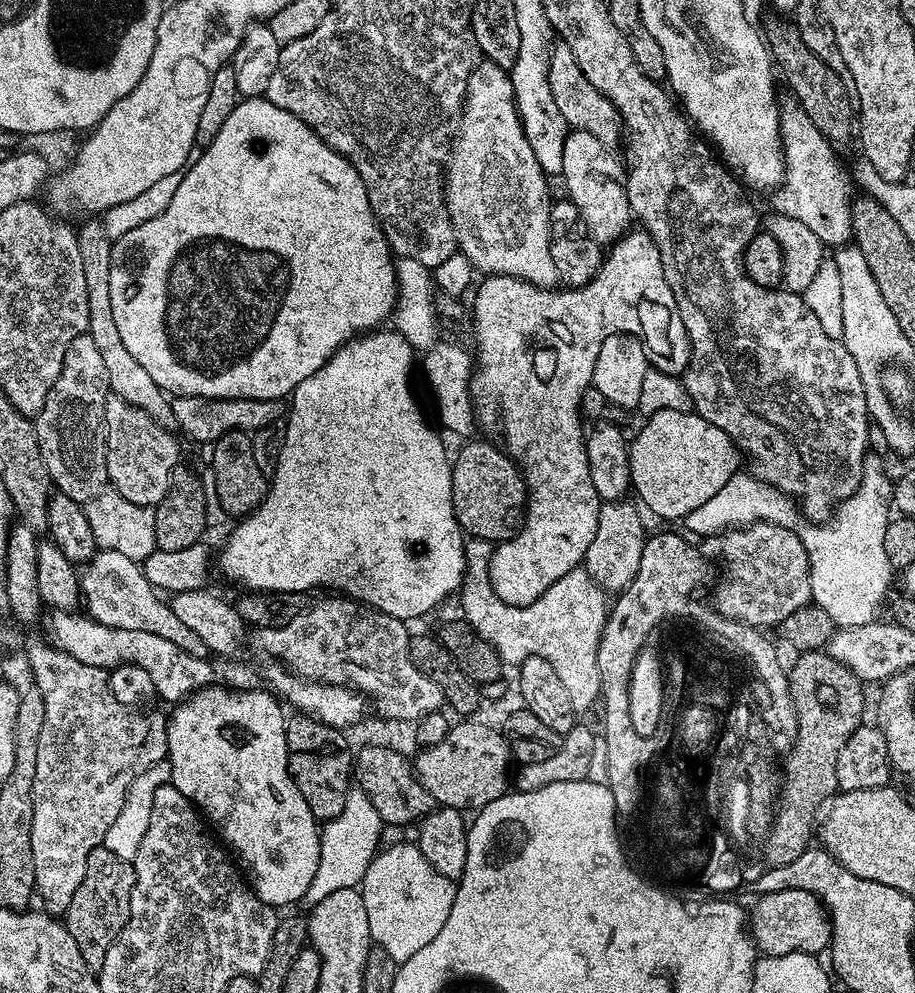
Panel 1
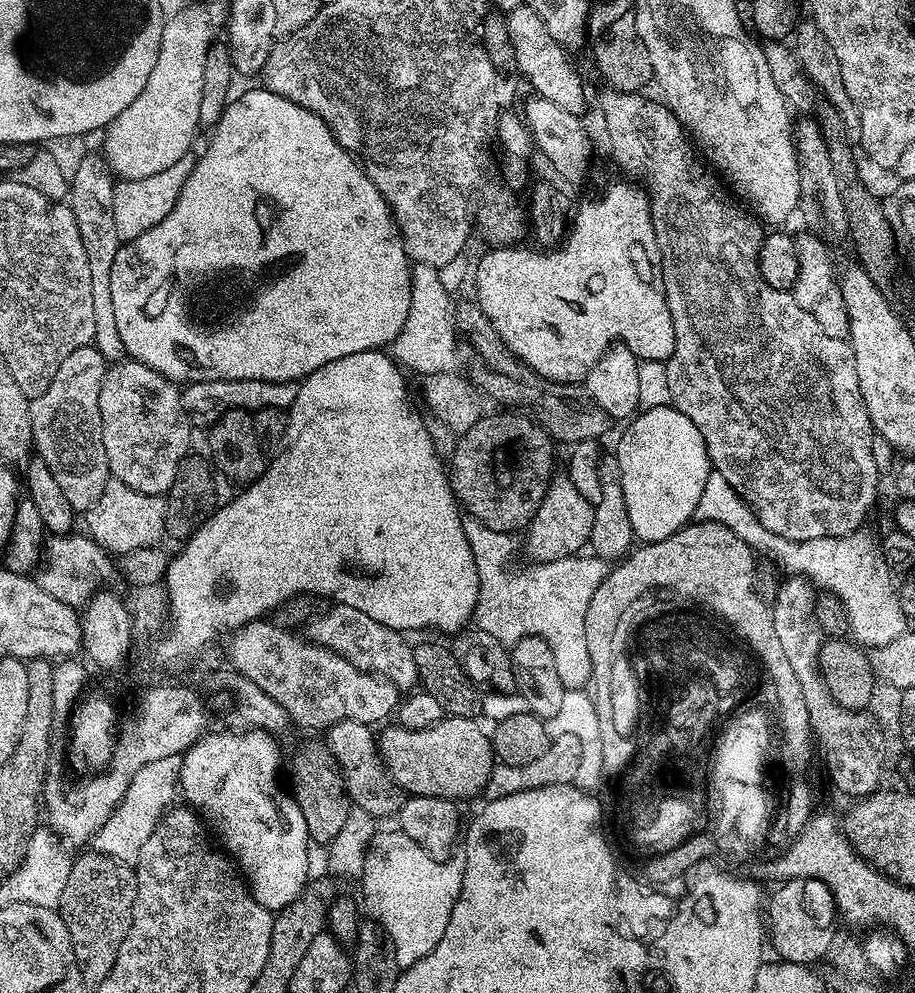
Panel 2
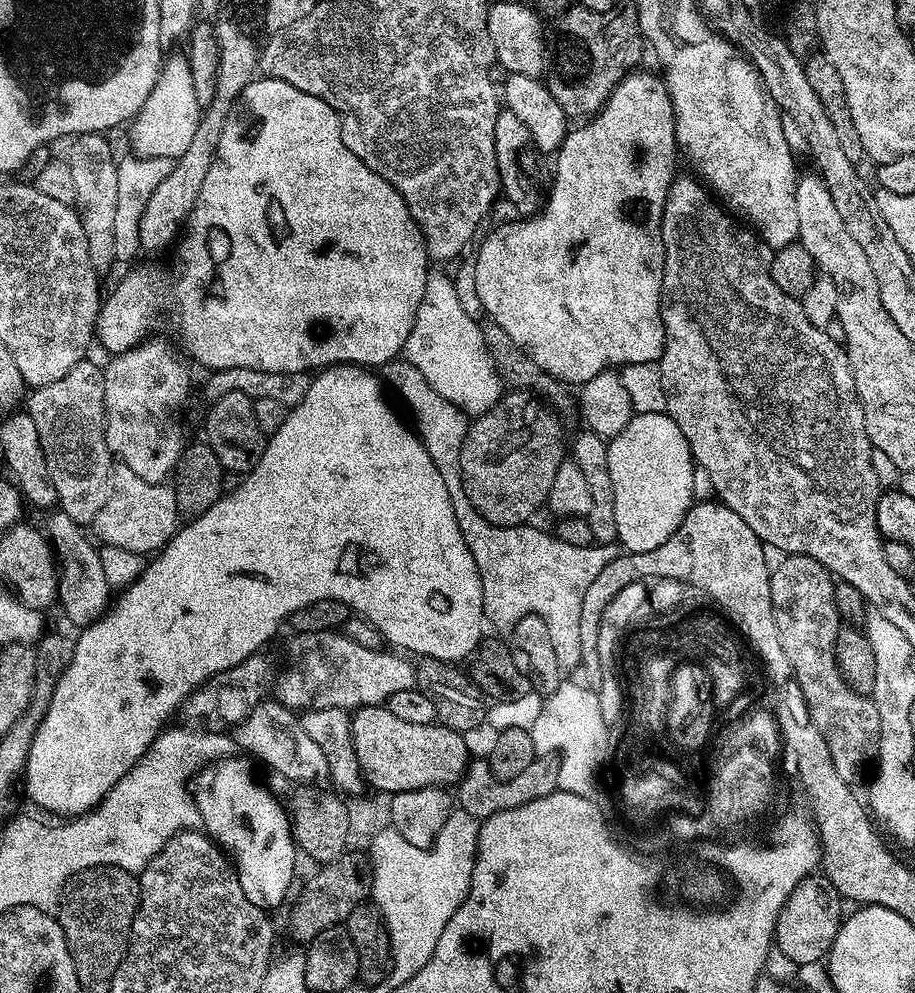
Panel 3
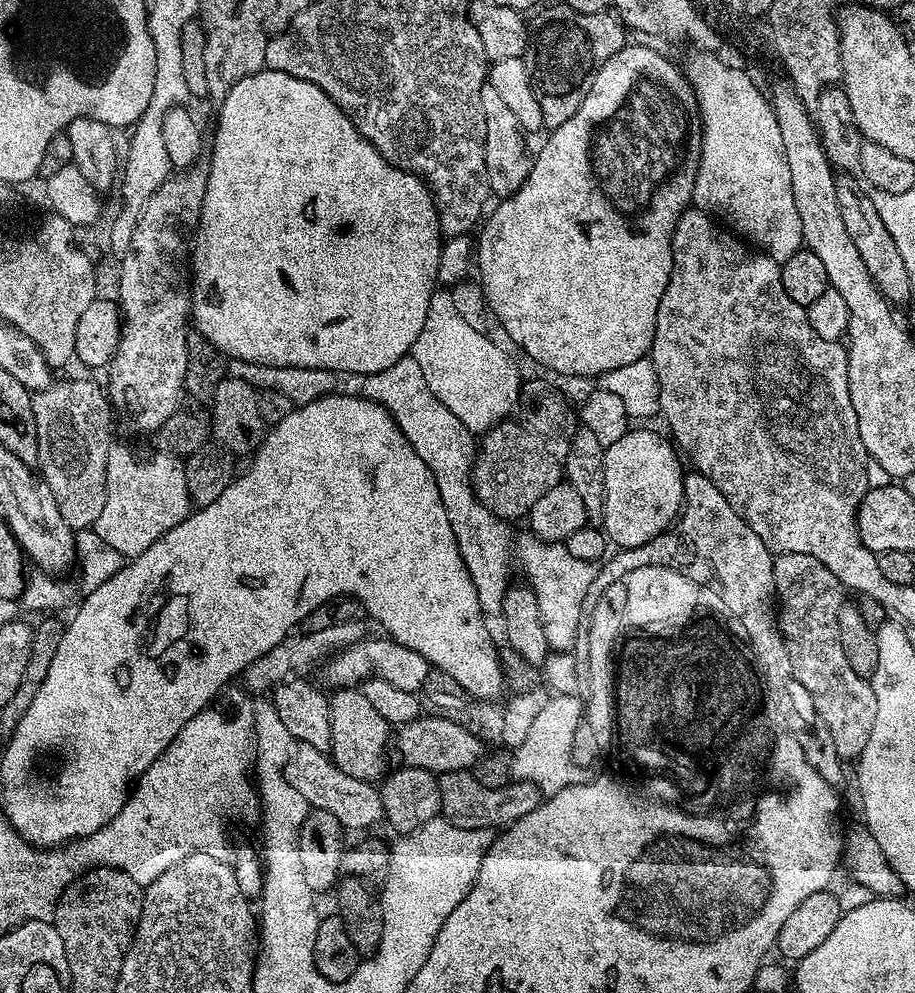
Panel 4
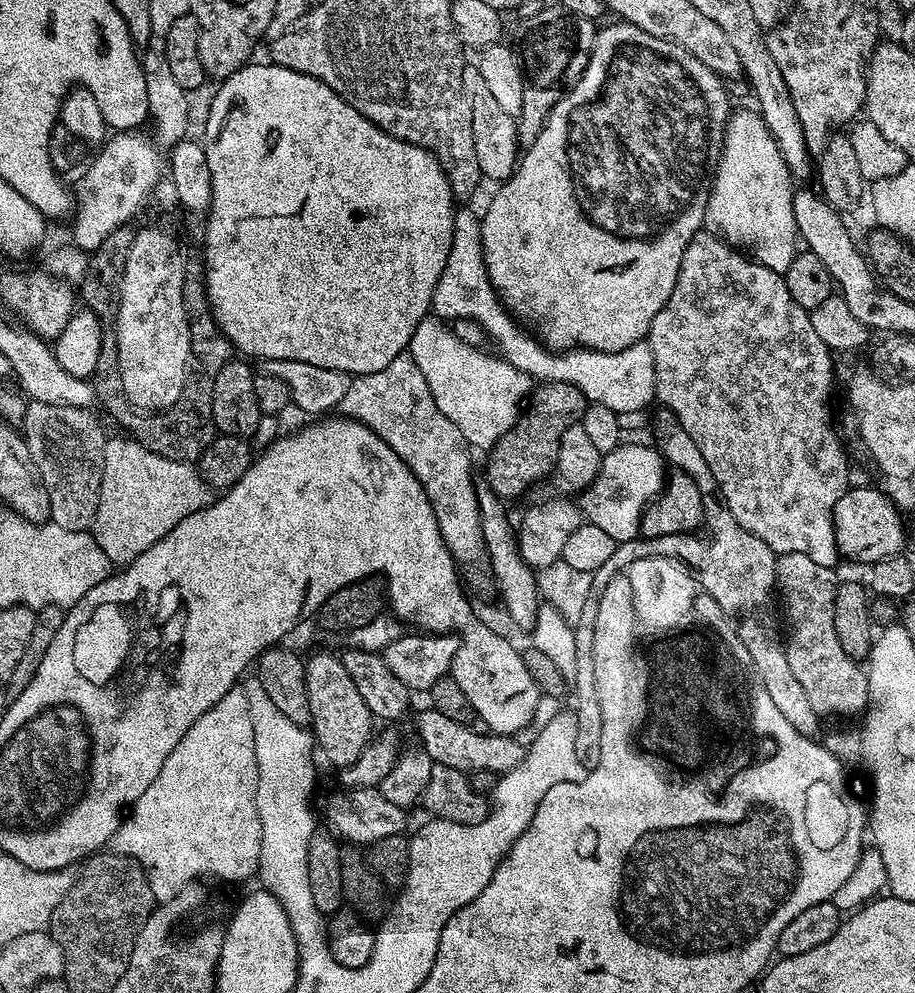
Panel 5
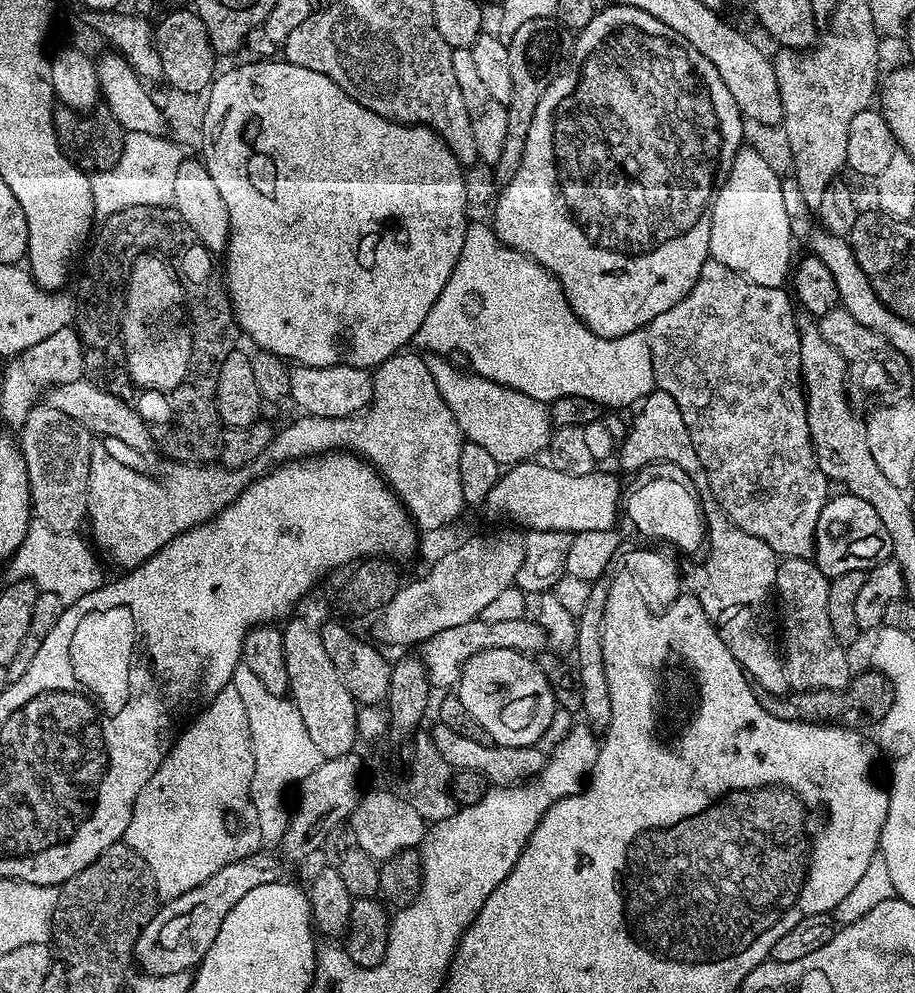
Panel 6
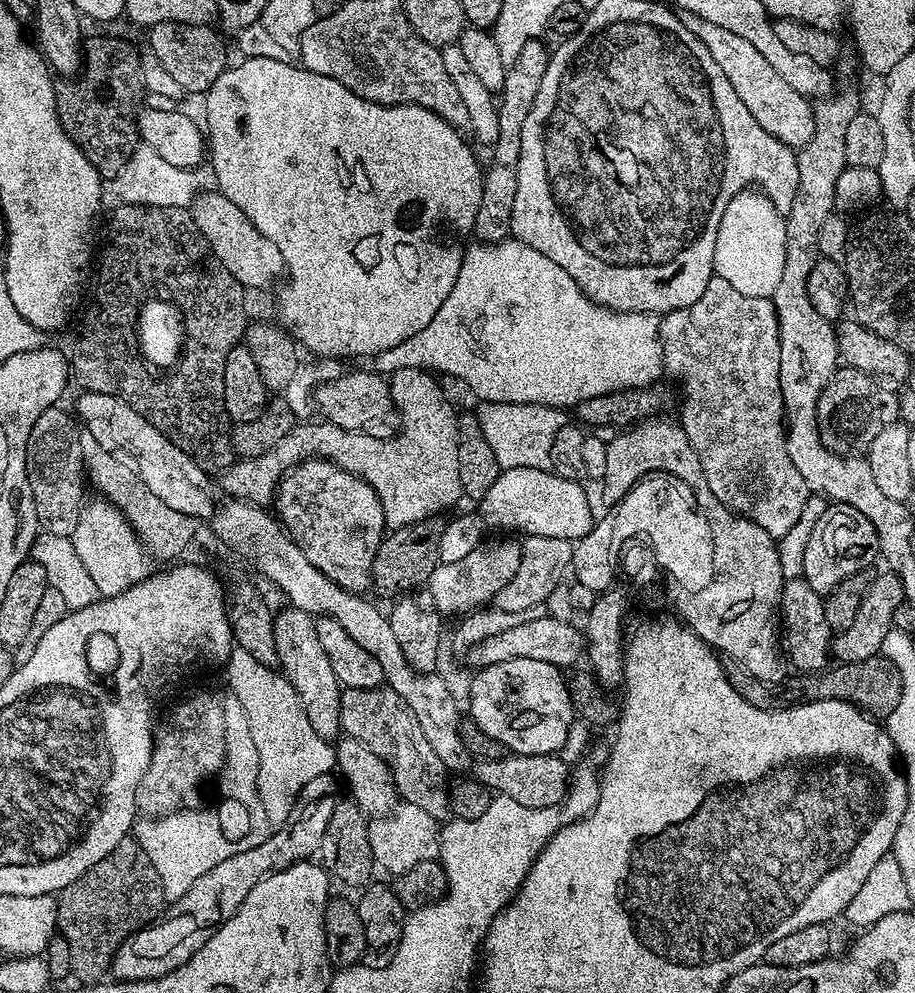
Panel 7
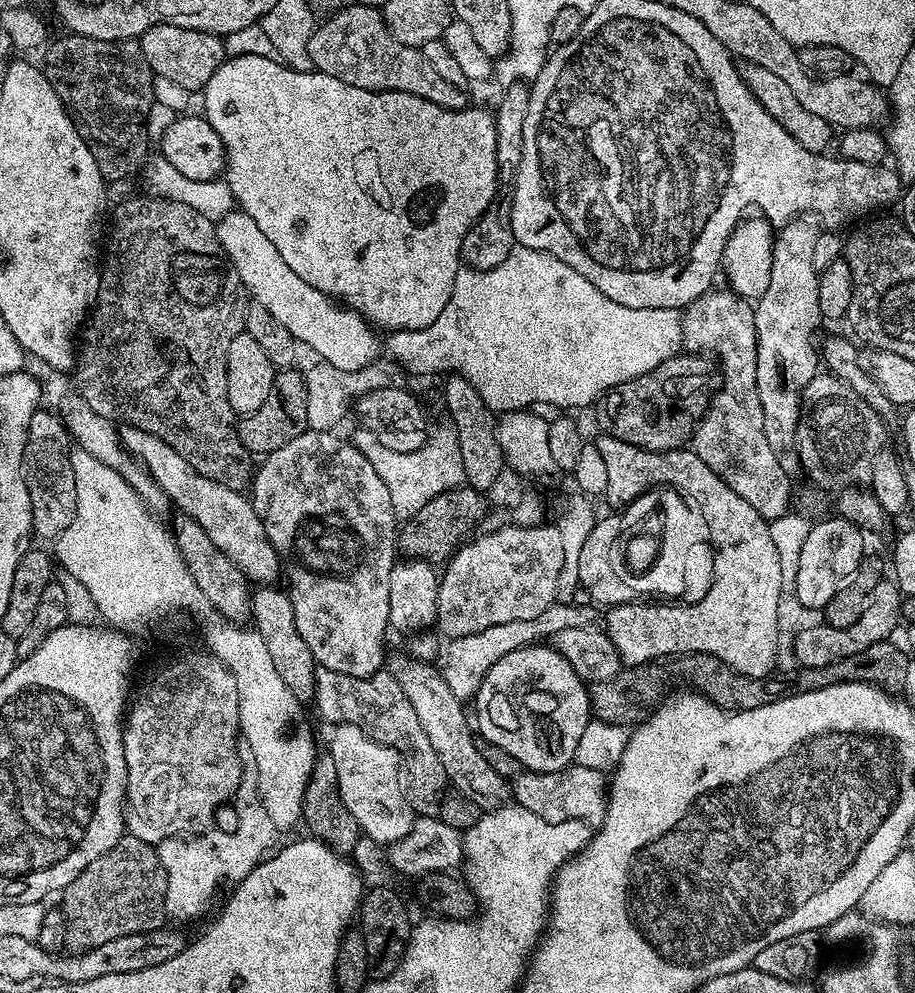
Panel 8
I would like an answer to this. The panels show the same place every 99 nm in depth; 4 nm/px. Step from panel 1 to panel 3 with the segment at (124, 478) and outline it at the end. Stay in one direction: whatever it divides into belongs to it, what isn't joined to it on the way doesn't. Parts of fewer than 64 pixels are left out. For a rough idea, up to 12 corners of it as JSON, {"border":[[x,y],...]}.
{"border":[[164,340],[104,368],[109,453],[165,483],[186,447],[188,368]]}

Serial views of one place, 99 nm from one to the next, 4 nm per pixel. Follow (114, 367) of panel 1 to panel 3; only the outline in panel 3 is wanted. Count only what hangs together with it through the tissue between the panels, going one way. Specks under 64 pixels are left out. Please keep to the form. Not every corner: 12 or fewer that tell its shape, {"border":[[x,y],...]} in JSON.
{"border":[[85,132],[67,157],[90,262],[114,264],[117,157]]}

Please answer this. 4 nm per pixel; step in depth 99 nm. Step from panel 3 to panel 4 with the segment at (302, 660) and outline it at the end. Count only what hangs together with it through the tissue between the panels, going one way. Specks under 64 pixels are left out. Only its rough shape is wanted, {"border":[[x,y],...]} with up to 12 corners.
{"border":[[367,638],[323,665],[329,689],[380,676],[419,693],[428,660],[391,638]]}

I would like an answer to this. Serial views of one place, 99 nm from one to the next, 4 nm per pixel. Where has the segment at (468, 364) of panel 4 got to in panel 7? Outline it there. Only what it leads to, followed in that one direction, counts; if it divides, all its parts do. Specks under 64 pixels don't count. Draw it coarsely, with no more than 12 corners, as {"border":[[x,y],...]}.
{"border":[[481,403],[501,469],[549,470],[563,408]]}

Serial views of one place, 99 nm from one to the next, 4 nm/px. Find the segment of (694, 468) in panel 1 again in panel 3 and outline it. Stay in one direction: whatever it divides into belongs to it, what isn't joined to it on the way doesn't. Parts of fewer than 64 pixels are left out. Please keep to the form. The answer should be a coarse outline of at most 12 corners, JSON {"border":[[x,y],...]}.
{"border":[[667,412],[608,440],[616,540],[662,546],[694,503]]}

